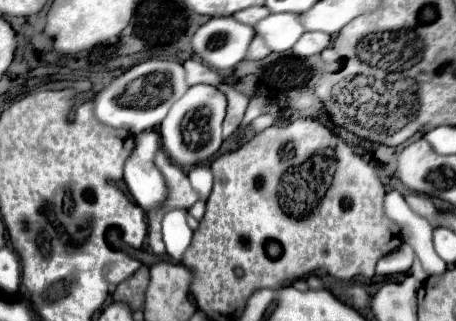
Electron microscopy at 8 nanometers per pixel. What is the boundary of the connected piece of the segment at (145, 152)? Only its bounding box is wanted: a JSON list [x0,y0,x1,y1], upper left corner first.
[124,131,168,211]

